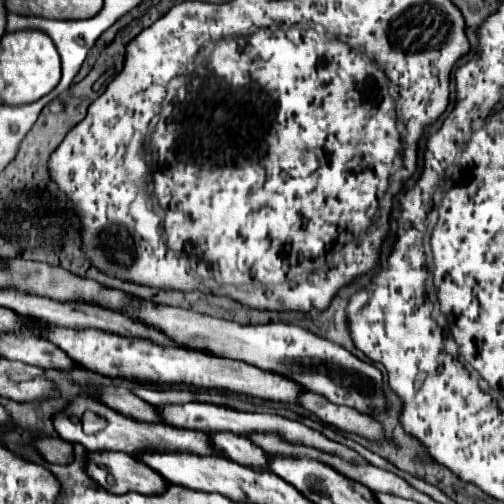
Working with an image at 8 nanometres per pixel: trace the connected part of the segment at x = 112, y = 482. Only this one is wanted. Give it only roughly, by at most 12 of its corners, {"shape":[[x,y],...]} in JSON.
{"shape":[[86,453],[110,493],[162,493],[166,481],[126,453]]}

